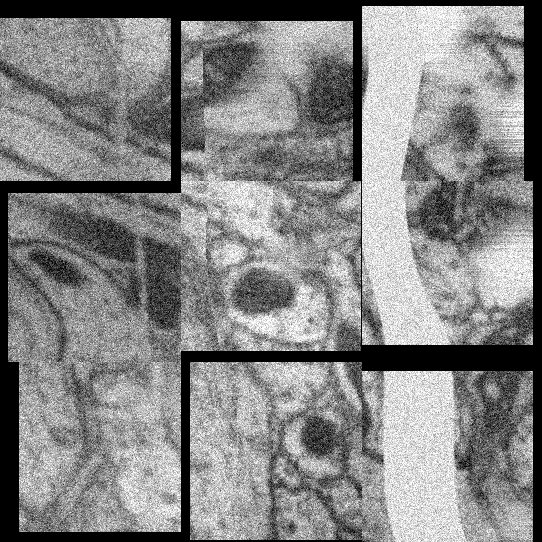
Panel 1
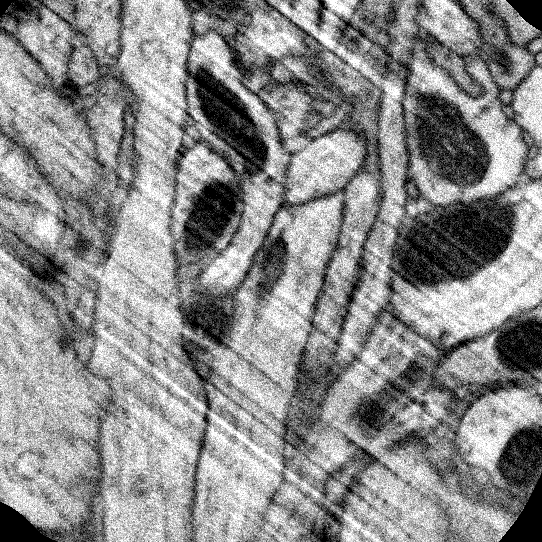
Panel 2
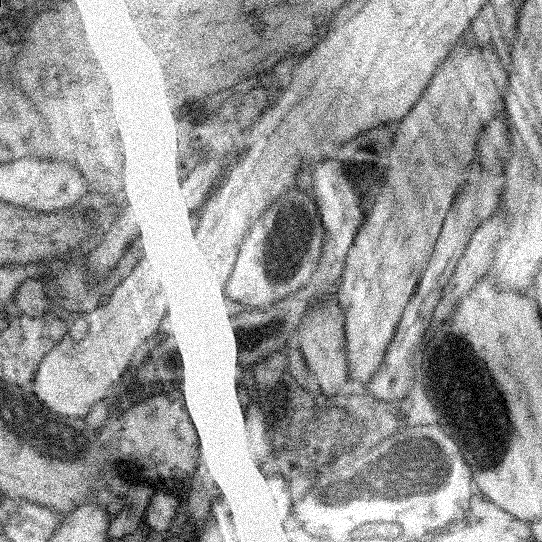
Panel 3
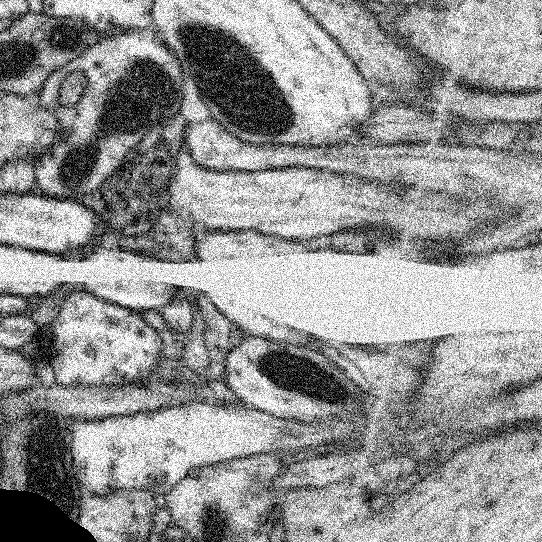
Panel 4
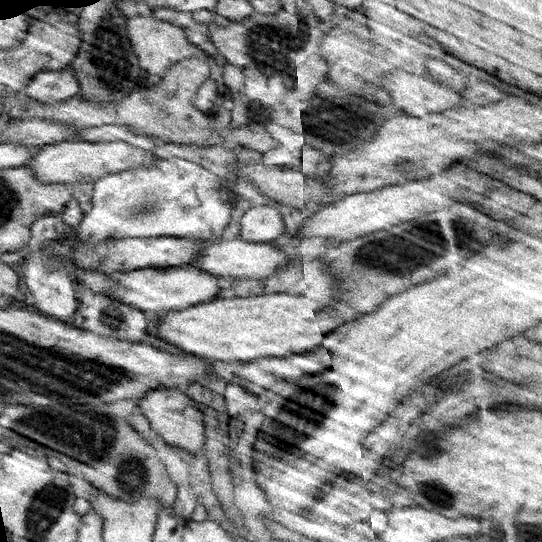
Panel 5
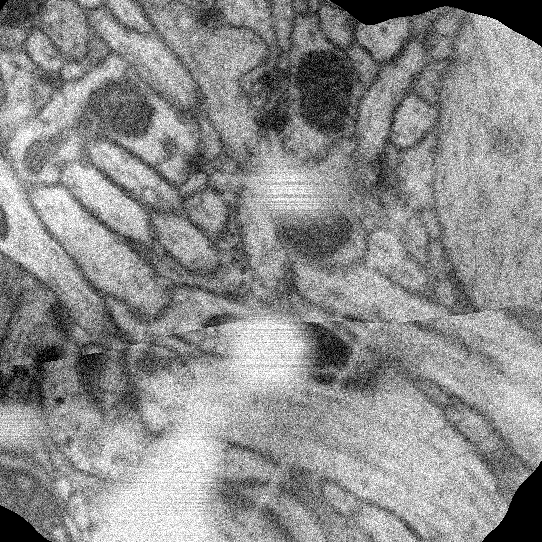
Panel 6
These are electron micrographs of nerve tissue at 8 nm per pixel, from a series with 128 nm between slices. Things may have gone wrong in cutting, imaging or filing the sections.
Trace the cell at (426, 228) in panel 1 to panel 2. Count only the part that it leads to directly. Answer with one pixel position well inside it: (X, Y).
(291, 104)

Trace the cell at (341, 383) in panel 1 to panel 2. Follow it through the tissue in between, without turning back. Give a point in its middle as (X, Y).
(229, 113)

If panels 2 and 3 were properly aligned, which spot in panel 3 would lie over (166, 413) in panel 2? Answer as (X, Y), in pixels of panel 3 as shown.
(378, 82)

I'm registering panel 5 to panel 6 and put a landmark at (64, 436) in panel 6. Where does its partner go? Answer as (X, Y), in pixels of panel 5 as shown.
(298, 520)

